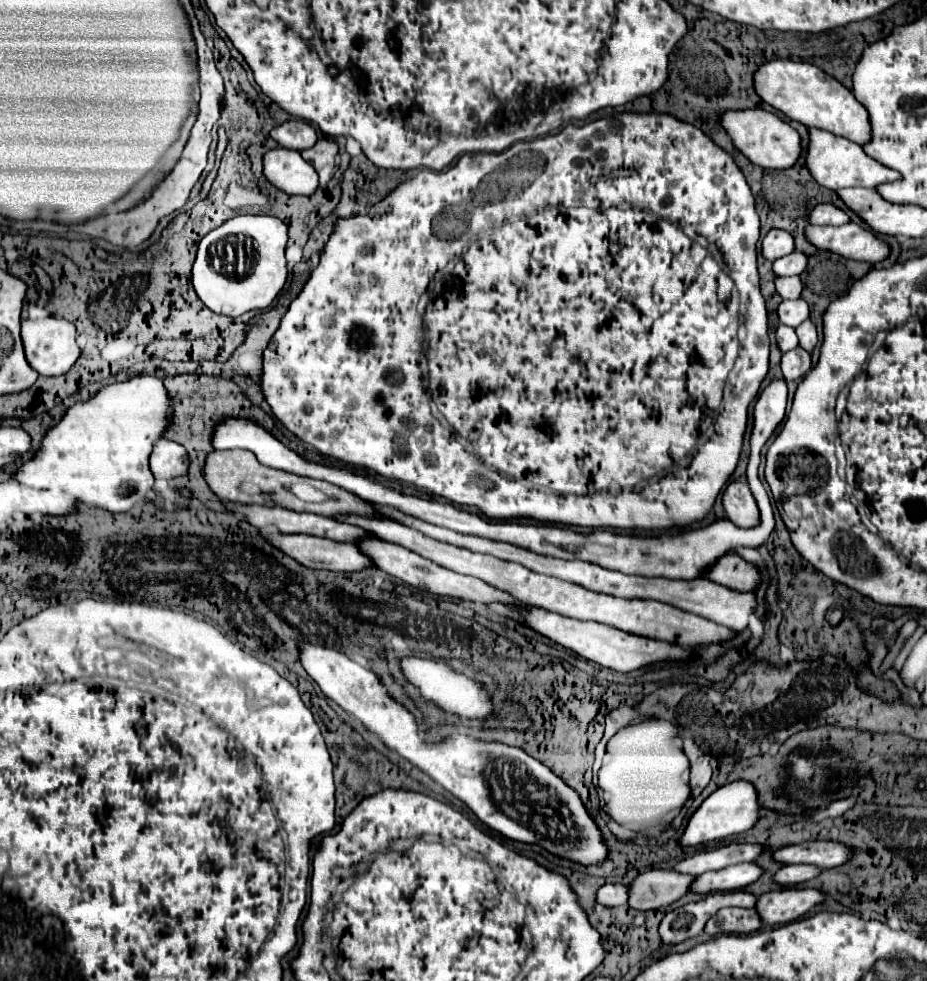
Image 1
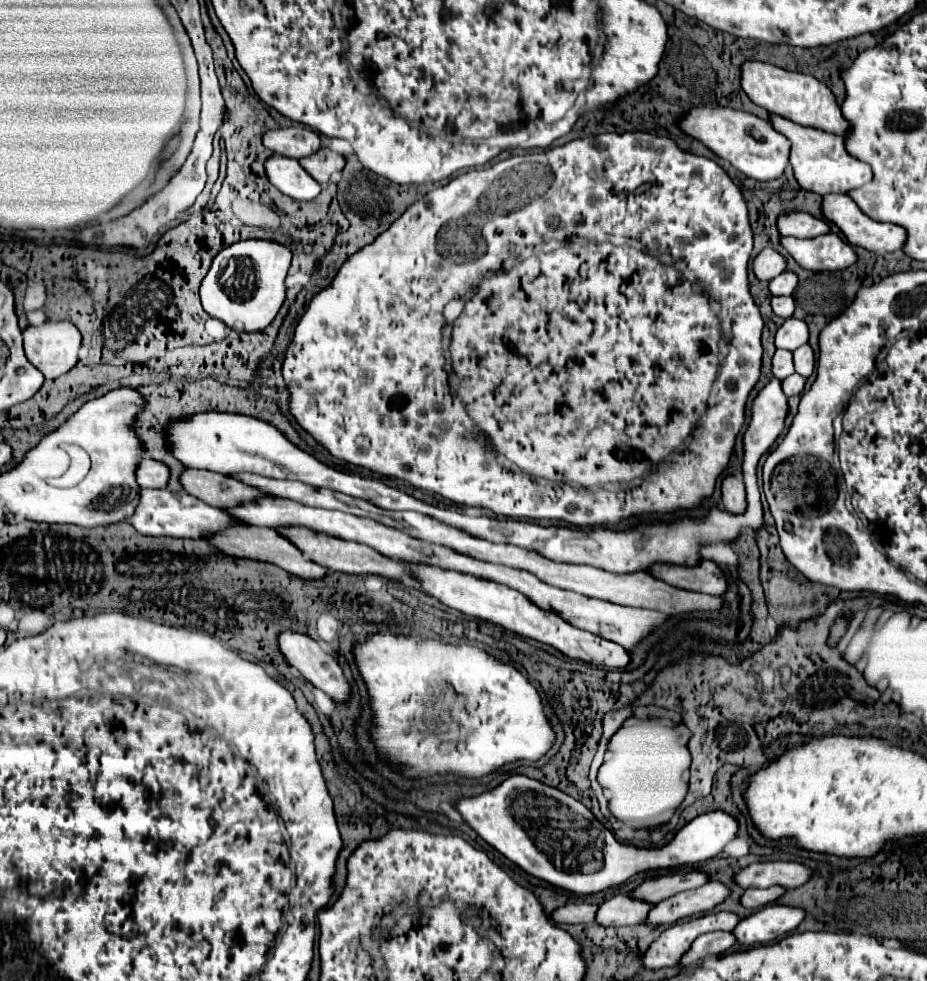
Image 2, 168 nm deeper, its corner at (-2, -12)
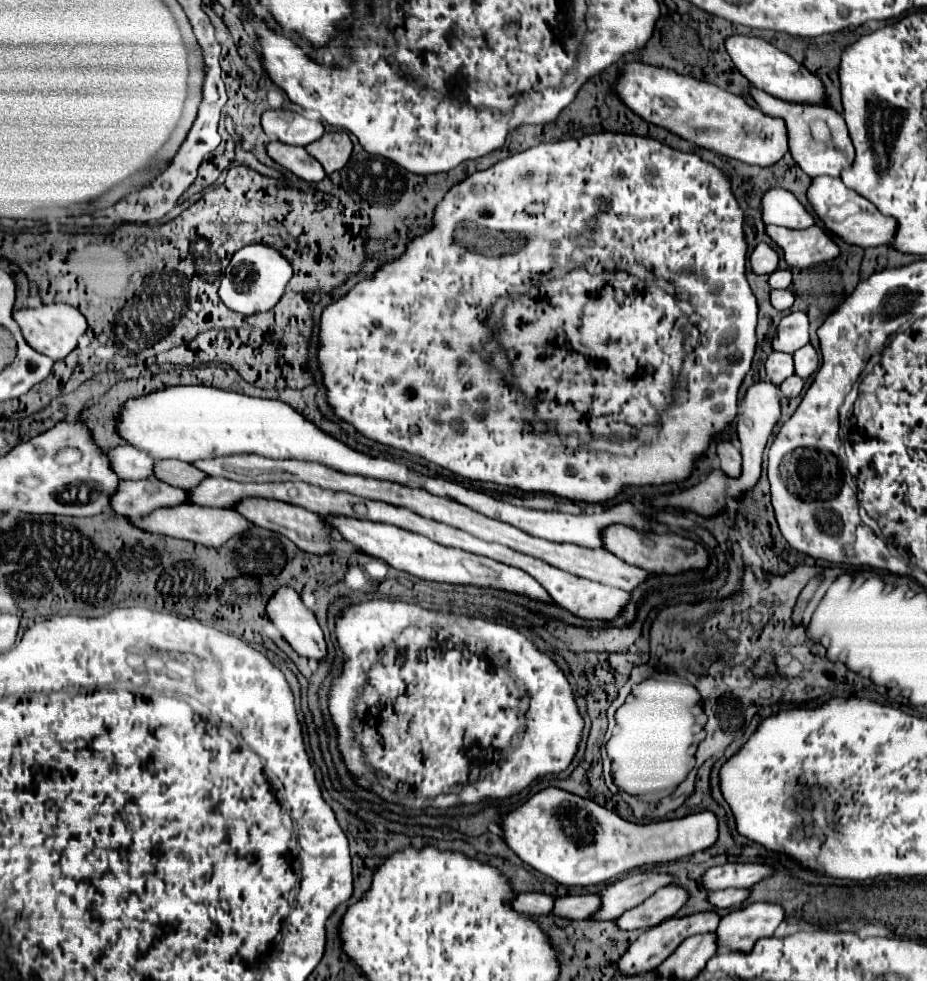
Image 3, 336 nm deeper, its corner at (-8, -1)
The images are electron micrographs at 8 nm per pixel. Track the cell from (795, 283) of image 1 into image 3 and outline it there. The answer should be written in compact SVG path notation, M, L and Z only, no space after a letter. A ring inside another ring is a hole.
M771 290L771 304L777 310L789 310L795 302L795 294L791 290Z

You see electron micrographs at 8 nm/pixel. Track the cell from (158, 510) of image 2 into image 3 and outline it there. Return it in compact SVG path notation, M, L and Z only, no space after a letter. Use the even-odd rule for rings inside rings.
M147 478L121 482L117 494L111 498L111 508L127 518L143 518L143 514L151 514L151 510L179 506L183 502L189 502L187 490L167 486L159 482L159 478Z

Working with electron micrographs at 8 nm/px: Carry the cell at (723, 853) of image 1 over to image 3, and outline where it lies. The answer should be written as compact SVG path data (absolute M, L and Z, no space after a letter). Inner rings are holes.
M645 870L639 874L627 876L599 892L603 904L601 904L601 910L593 918L595 920L615 920L619 918L619 914L639 906L639 902L645 902L645 898L649 898L651 894L655 894L655 890L667 884L675 884L673 874Z

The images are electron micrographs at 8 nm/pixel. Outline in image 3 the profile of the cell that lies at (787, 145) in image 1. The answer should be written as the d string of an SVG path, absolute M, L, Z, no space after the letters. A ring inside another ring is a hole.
M625 64L617 84L617 96L643 120L671 130L703 148L753 166L773 166L789 152L787 128L781 118L763 114L749 106L741 96L721 90L713 84L681 76L673 70L647 64Z

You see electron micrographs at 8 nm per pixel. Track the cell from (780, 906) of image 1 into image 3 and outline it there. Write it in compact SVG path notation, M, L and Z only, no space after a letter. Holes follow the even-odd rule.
M771 902L749 904L733 910L721 918L719 928L715 930L719 936L719 946L727 944L731 950L749 952L759 938L773 936L783 920L785 908Z

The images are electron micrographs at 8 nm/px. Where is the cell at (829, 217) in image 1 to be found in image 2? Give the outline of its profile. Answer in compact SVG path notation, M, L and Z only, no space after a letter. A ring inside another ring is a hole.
M803 211L781 213L777 217L777 231L791 237L817 237L829 233L829 225L823 219L817 219Z

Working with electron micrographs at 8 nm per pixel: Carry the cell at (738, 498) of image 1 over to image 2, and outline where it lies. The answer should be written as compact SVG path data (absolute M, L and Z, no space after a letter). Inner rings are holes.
M725 477L721 483L721 493L723 493L723 507L729 513L743 513L747 503L745 503L745 487L743 481L737 477Z

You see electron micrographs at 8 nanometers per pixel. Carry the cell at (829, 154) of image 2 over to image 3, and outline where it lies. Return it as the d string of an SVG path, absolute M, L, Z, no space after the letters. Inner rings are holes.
M751 88L751 96L755 98L757 106L769 114L769 116L777 116L777 118L785 118L787 124L787 132L789 132L789 152L793 156L793 160L797 162L797 166L811 178L817 176L841 176L841 172L845 168L849 168L855 160L855 150L845 126L845 120L841 114L837 114L833 108L825 108L825 106L805 106L805 104L791 104L785 100L779 100L763 90ZM813 120L823 120L827 122L829 130L831 130L831 144L827 142L817 142L811 134L811 122Z

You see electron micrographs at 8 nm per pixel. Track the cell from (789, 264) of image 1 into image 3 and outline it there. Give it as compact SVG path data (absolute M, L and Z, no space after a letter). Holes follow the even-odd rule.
M775 270L769 276L771 288L789 288L791 286L791 270Z

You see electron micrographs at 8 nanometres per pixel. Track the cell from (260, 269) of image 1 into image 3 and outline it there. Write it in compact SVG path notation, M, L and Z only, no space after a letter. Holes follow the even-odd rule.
M249 244L239 248L223 278L219 284L219 298L221 302L231 308L233 312L239 314L257 314L257 312L269 312L275 308L275 304L281 300L281 296L285 294L285 286L291 278L291 262L287 262L287 258L283 258L283 254L279 254L279 250L275 250L273 246L267 244Z

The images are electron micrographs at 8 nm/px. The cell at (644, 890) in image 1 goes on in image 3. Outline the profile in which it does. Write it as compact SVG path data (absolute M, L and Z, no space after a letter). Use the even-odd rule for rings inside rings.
M583 894L583 896L563 896L555 900L555 914L571 920L587 920L591 914L599 910L599 896L597 894Z

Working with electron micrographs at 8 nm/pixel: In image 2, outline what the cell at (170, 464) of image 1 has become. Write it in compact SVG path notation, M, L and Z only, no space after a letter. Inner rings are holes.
M141 459L135 469L135 477L141 489L161 489L167 485L169 469L153 459Z

